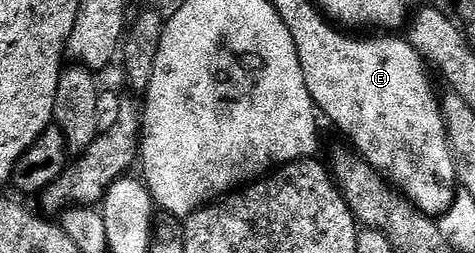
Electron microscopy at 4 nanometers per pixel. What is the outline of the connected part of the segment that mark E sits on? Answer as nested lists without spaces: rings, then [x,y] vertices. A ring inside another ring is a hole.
[[[326,18],[321,23],[311,23],[311,19],[291,19],[291,23],[295,23],[292,37],[301,61],[305,85],[316,108],[322,114],[324,111],[347,134],[346,142],[366,159],[370,167],[390,180],[412,207],[432,217],[447,212],[457,194],[455,163],[440,113],[440,100],[437,91],[435,95],[431,88],[431,79],[427,76],[429,67],[423,56],[403,37],[358,39],[355,36],[358,34],[336,29]]]

